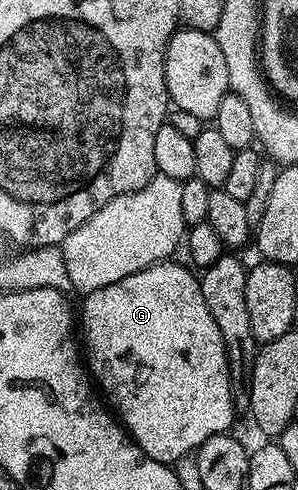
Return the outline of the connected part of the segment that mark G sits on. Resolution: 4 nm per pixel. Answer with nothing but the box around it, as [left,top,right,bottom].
[80,263,234,466]

